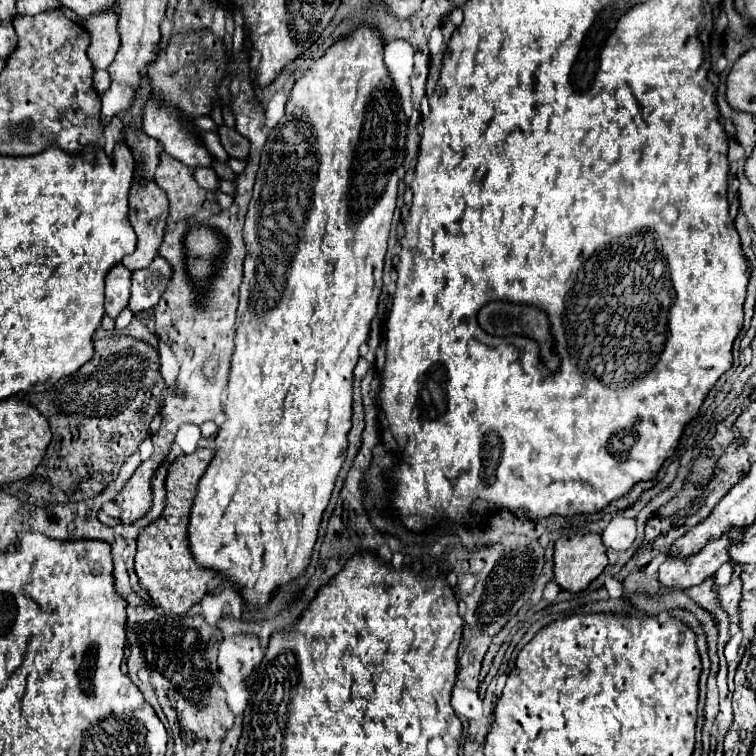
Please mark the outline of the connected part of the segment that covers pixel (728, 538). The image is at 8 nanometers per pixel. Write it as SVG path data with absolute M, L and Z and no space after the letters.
M732 528L726 536L720 540L710 540L702 552L696 552L696 556L686 556L686 560L678 556L668 556L666 562L658 570L658 578L662 588L678 588L686 590L690 586L702 584L706 578L716 574L716 570L726 564L726 548L742 536L746 528Z

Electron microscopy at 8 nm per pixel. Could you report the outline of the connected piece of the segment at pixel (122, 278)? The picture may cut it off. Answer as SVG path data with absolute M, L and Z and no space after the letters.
M122 264L114 266L106 276L106 314L116 320L116 316L128 306L130 298L130 270Z

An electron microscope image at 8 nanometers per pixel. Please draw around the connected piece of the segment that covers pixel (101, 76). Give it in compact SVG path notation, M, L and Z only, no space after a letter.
M96 70L94 72L94 88L98 92L106 92L106 88L110 88L110 76L106 70Z

